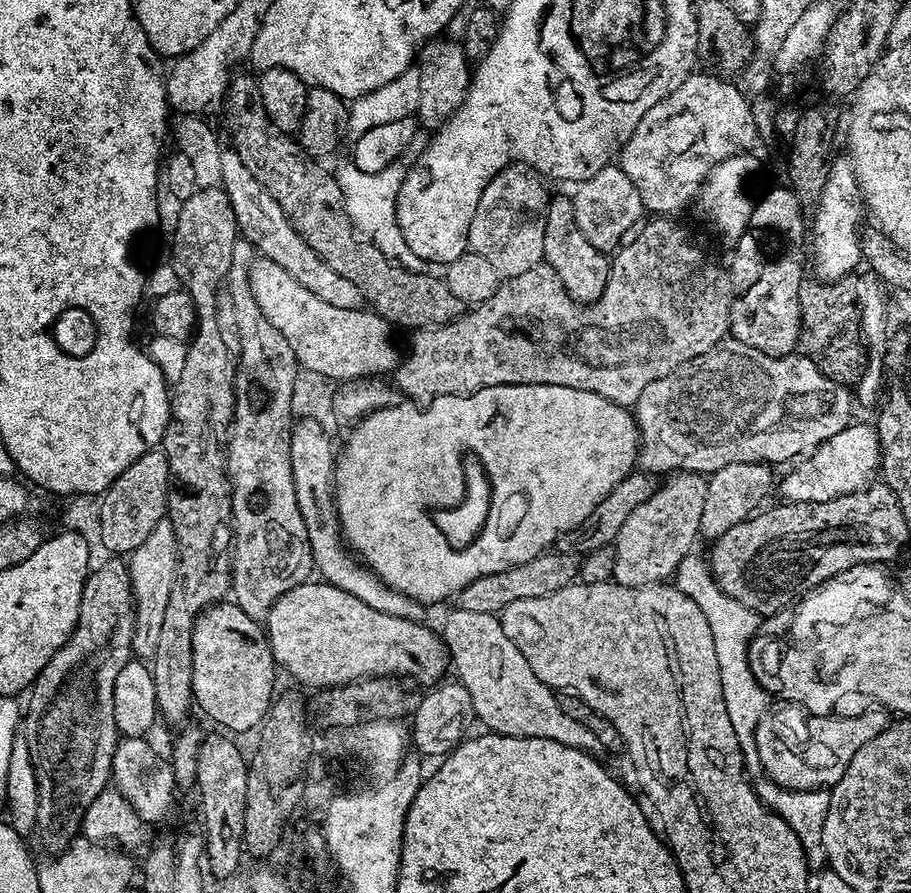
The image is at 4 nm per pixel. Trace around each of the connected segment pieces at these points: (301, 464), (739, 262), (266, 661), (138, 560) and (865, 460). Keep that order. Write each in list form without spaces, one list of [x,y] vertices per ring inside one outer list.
[[[312,417],[299,418],[292,425],[290,460],[295,500],[303,525],[306,526],[313,569],[323,581],[366,602],[366,606],[374,606],[374,610],[382,614],[394,614],[406,620],[423,621],[425,605],[383,584],[370,569],[358,562],[357,557],[347,547],[344,547],[343,537],[340,535],[339,516],[335,509],[334,492],[331,487],[334,448],[332,452],[330,442],[332,442],[331,437]]]
[[[791,187],[772,188],[764,197],[757,199],[752,205],[750,222],[744,233],[734,241],[736,248],[732,252],[732,305],[730,306],[731,339],[746,342],[746,346],[754,346],[754,350],[762,350],[762,354],[771,356],[791,356],[797,351],[800,342],[800,303],[798,290],[800,281],[805,279],[806,268],[800,263],[806,260],[806,217],[798,206],[798,198]]]
[[[217,602],[211,604],[209,608],[205,608],[204,611],[196,617],[192,630],[192,694],[194,697],[194,704],[196,708],[197,706],[200,707],[214,723],[221,724],[221,726],[224,727],[221,729],[227,730],[232,734],[237,734],[236,732],[248,732],[251,728],[253,728],[253,730],[260,728],[261,721],[267,714],[268,708],[271,707],[274,699],[272,683],[276,680],[276,672],[278,673],[278,665],[275,658],[272,656],[271,646],[268,644],[265,629],[261,627],[257,621],[250,619],[235,602]]]
[[[164,518],[156,521],[142,544],[129,553],[126,563],[134,607],[132,650],[135,657],[150,658],[157,648],[159,631],[162,630],[163,615],[166,612],[172,577],[176,569],[176,558],[177,546],[173,528]]]
[[[849,423],[848,427],[834,434],[834,438],[823,440],[817,448],[797,459],[781,480],[779,477],[778,492],[780,488],[781,501],[797,504],[833,500],[868,486],[880,467],[880,439],[871,423],[856,423]]]

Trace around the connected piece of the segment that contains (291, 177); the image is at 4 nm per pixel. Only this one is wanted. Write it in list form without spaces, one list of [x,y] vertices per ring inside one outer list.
[[[236,73],[229,79],[228,88],[222,101],[222,109],[226,116],[226,124],[232,140],[231,147],[245,163],[246,170],[265,186],[268,193],[288,216],[291,224],[298,234],[302,234],[303,240],[314,250],[320,258],[332,270],[342,275],[342,278],[354,282],[358,290],[364,295],[364,303],[373,312],[387,320],[389,324],[397,329],[408,328],[407,330],[419,330],[434,324],[449,324],[450,321],[463,316],[466,306],[458,299],[448,285],[447,279],[431,276],[428,270],[415,272],[406,270],[400,264],[389,260],[378,246],[374,246],[371,240],[365,238],[361,233],[355,231],[355,225],[348,216],[344,207],[344,200],[333,171],[328,172],[315,157],[309,155],[299,141],[288,132],[279,130],[278,126],[270,122],[266,108],[262,103],[262,96],[259,88],[259,81],[253,74]]]

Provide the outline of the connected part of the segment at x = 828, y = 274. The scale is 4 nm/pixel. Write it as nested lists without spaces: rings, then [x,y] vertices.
[[[837,155],[830,166],[818,210],[810,217],[810,268],[812,260],[815,279],[825,282],[841,280],[843,276],[853,275],[856,267],[861,267],[859,238],[862,231],[860,219],[863,216],[866,216],[866,205],[856,181],[854,166],[847,155]]]

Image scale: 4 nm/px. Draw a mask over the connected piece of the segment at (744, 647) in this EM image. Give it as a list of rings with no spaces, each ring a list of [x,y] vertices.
[[[689,554],[674,573],[674,586],[686,598],[694,598],[706,614],[706,622],[710,622],[710,634],[714,634],[714,650],[718,654],[718,670],[722,674],[722,698],[726,698],[726,714],[730,714],[730,726],[734,726],[734,734],[738,738],[738,746],[744,755],[744,767],[751,777],[752,786],[758,798],[768,807],[768,811],[778,814],[794,834],[798,834],[798,842],[802,842],[802,850],[806,854],[809,869],[820,870],[825,867],[824,847],[822,846],[822,826],[826,826],[826,810],[830,810],[830,798],[823,788],[810,790],[790,790],[779,788],[776,783],[761,774],[760,759],[756,749],[756,723],[770,707],[770,697],[766,689],[754,678],[748,661],[748,642],[757,635],[758,617],[742,602],[734,602],[727,596],[712,577],[712,569],[697,554]]]

